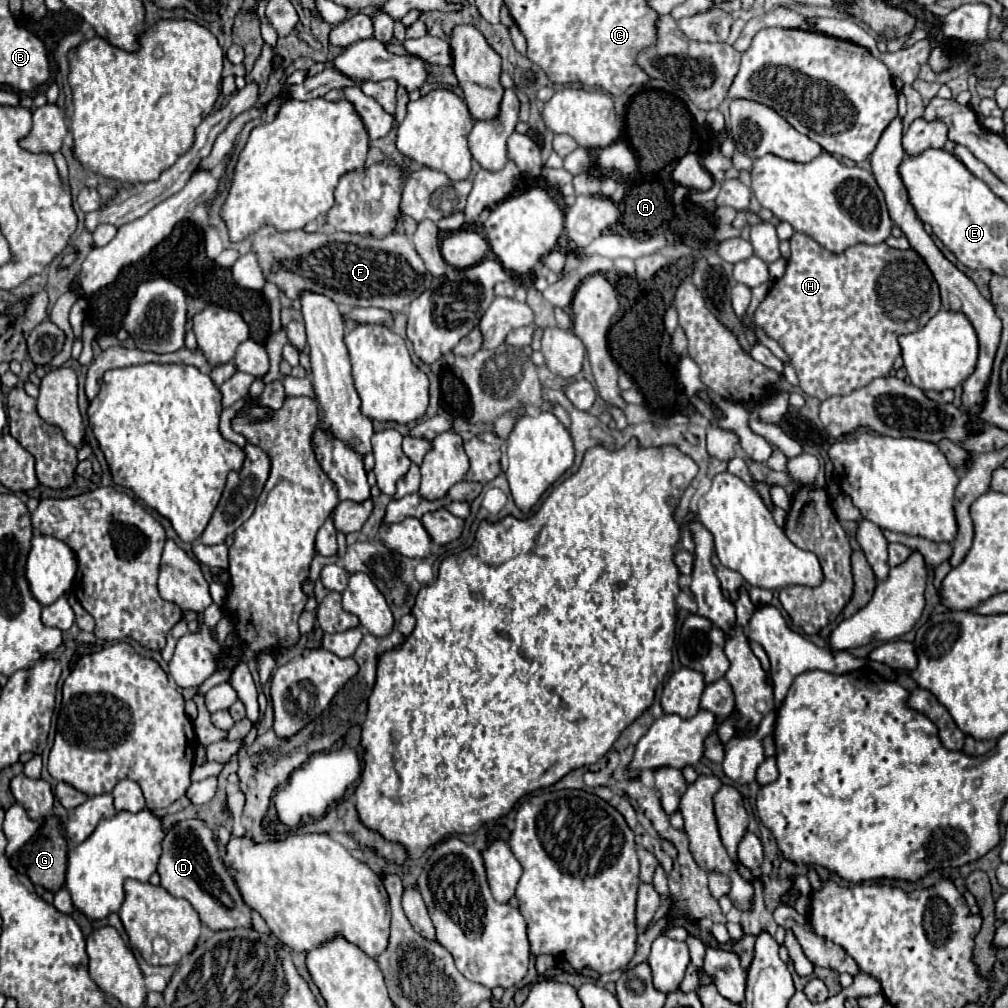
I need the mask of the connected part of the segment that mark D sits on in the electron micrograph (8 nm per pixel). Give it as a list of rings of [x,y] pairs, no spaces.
[[[185,820],[167,830],[163,838],[163,854],[157,866],[161,886],[175,898],[185,898],[201,922],[211,930],[233,930],[251,928],[251,910],[245,906],[233,878],[221,862],[215,832],[201,820]]]

